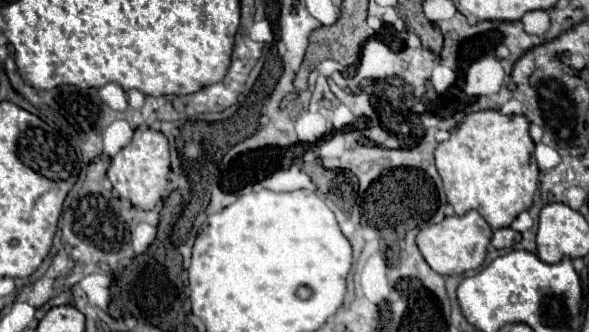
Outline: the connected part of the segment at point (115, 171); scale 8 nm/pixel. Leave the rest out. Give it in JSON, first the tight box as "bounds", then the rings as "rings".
{"bounds":[106,129,170,209],"rings":[[[136,129],[132,141],[110,161],[110,167],[106,171],[114,191],[120,195],[120,199],[128,199],[138,209],[154,209],[154,205],[162,199],[168,185],[168,173],[170,173],[170,149],[168,139],[160,131],[152,129]]]}

